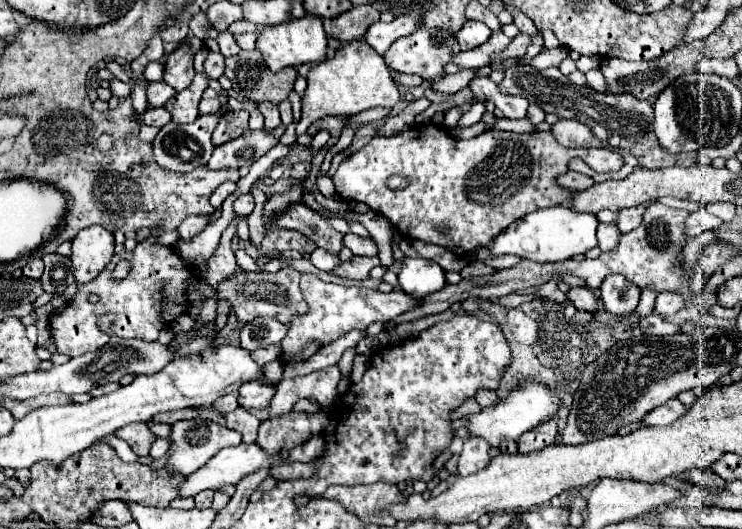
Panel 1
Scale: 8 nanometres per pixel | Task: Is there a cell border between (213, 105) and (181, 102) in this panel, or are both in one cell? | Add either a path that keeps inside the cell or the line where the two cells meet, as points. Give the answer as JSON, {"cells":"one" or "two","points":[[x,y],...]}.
{"cells":"two","points":[[199,114],[199,104],[203,92],[209,87]]}

